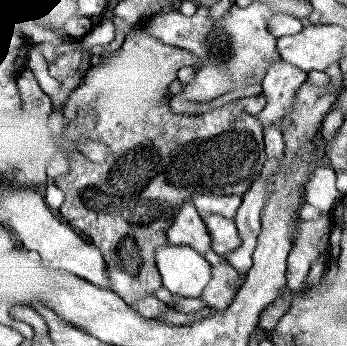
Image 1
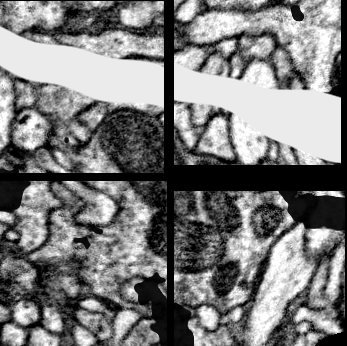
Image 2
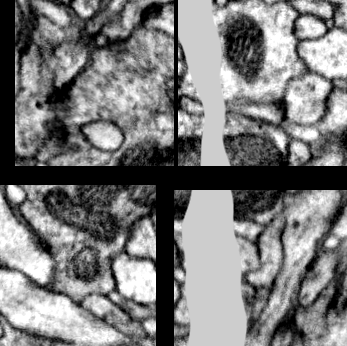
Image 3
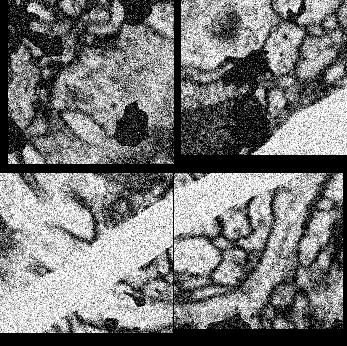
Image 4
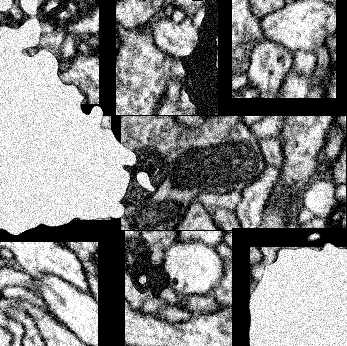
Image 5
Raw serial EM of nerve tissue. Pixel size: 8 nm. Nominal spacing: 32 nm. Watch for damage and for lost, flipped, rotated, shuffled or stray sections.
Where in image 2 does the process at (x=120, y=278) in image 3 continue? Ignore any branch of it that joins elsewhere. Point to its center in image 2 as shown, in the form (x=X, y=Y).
(x=248, y=134)

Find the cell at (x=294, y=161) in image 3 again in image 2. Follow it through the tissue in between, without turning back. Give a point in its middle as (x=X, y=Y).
(x=94, y=115)

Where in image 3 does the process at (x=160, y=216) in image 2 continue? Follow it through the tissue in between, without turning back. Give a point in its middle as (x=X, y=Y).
(x=86, y=216)

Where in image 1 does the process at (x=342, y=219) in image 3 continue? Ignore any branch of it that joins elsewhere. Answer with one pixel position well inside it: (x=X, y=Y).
(x=322, y=188)

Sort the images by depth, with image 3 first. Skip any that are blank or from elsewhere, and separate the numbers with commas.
3, 4, 1, 5, 2

